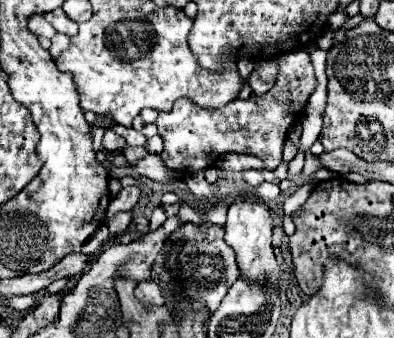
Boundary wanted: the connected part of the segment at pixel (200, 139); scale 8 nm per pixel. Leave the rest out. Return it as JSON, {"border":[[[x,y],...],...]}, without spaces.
{"border":[[[294,48],[280,56],[280,72],[272,90],[250,100],[232,100],[222,108],[200,108],[188,98],[176,100],[170,112],[160,112],[156,126],[164,140],[162,160],[170,170],[184,174],[204,170],[212,166],[214,154],[238,152],[252,154],[264,160],[268,170],[274,170],[282,162],[282,148],[288,136],[292,118],[302,114],[310,94],[316,88],[314,68],[310,54],[304,48]]]}

